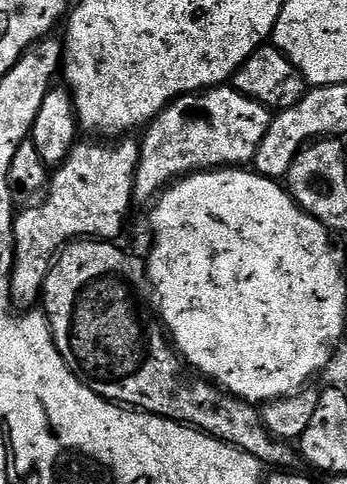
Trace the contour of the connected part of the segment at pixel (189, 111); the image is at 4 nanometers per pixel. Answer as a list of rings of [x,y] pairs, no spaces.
[[[231,85],[209,87],[206,91],[197,91],[191,95],[181,95],[172,100],[143,132],[144,139],[140,144],[140,160],[136,166],[135,198],[155,200],[165,187],[198,171],[211,171],[221,167],[240,167],[251,164],[258,153],[258,145],[262,145],[262,137],[266,137],[266,129],[270,129],[273,112],[263,107],[258,101],[246,97]]]

